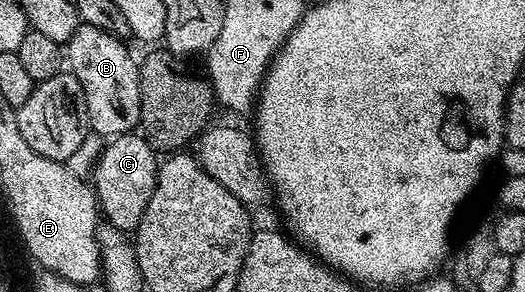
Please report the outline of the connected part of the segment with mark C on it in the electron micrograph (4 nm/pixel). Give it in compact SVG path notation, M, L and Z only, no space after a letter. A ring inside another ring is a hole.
M142 133L118 134L102 147L93 169L93 189L106 225L124 232L134 232L149 208L157 184L160 159Z

